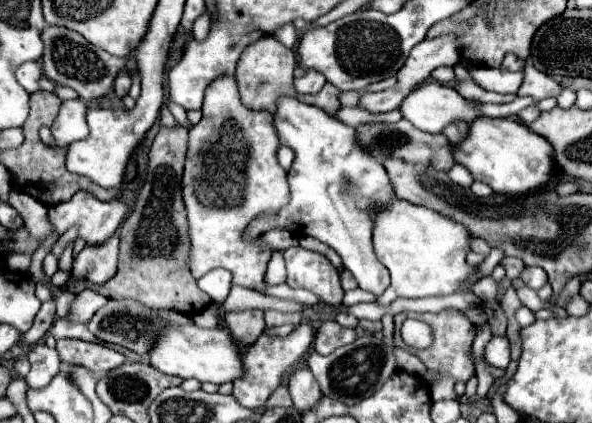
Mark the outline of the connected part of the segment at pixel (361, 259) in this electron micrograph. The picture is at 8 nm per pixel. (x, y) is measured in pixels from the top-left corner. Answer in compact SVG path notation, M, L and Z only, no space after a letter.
M293 96L277 100L273 126L279 142L295 152L293 166L287 172L291 200L277 214L261 214L261 218L255 218L247 226L245 238L259 238L273 228L293 232L295 226L295 234L303 232L331 246L341 256L343 266L351 270L361 290L369 290L375 296L383 294L389 286L389 270L375 258L371 246L373 224L369 218L373 210L381 208L393 196L385 168L359 148L355 128L341 124L321 108L303 104Z

